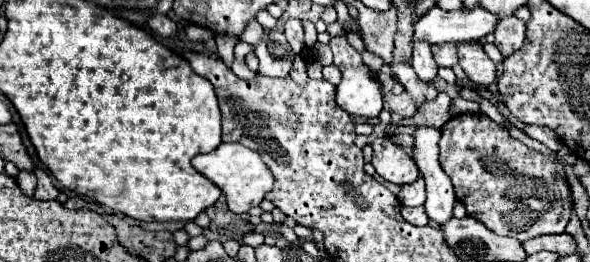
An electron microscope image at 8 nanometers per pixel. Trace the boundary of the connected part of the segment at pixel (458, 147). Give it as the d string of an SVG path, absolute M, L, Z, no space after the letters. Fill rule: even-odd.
M461 113L449 119L441 133L441 167L451 177L455 197L465 205L469 217L475 217L497 235L511 235L519 241L565 233L573 199L567 183L555 179L549 157L513 139L483 113ZM547 191L555 193L553 201L537 197Z

